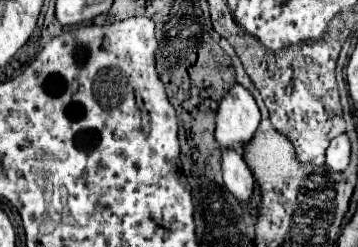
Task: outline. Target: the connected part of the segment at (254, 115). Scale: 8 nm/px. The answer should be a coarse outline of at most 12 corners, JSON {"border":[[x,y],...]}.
{"border":[[236,83],[218,103],[216,141],[222,149],[254,135],[260,111]]}

